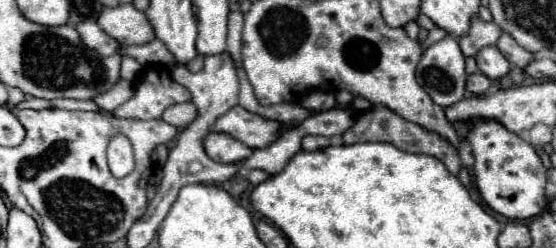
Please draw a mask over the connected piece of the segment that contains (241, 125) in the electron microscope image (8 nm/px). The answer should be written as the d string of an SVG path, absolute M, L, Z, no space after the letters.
M235 106L233 110L217 118L209 132L229 134L249 148L265 148L281 134L281 128L277 122L265 120L253 112L247 112L241 106Z

